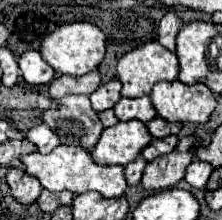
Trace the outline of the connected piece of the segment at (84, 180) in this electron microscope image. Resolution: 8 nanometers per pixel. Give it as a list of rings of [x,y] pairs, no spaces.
[[[56,146],[50,154],[26,154],[24,158],[20,158],[20,162],[26,166],[26,174],[38,178],[38,182],[42,184],[42,188],[50,190],[50,192],[62,192],[68,190],[72,194],[82,194],[82,192],[100,192],[104,198],[114,198],[124,194],[126,190],[126,178],[124,178],[124,168],[122,166],[98,166],[92,162],[90,152],[84,150],[82,146]]]

